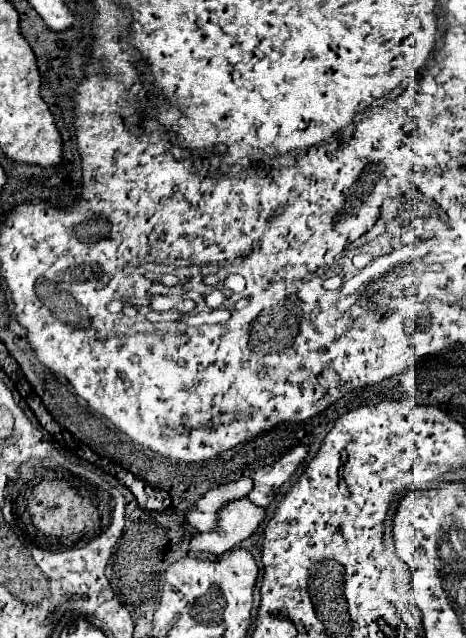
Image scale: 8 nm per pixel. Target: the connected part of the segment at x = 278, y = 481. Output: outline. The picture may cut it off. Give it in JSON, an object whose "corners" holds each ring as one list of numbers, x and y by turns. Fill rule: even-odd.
{"corners":[[296,447,292,451,288,451,282,459,278,459,272,465,266,465,262,469,258,469,252,479,254,479,254,489,248,495,248,499,260,507,268,507,274,499,274,493,292,477,292,473,296,473,304,461,308,457,308,449,306,447]]}

